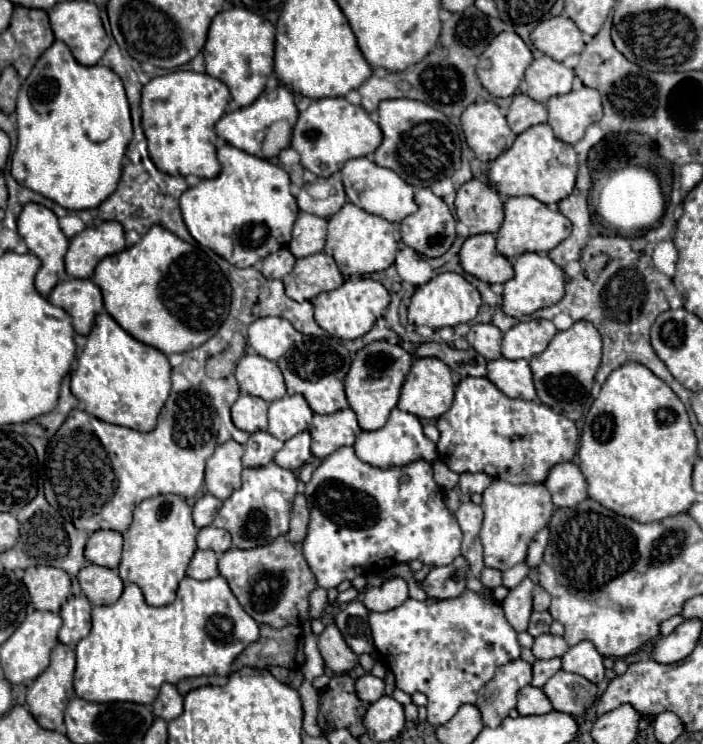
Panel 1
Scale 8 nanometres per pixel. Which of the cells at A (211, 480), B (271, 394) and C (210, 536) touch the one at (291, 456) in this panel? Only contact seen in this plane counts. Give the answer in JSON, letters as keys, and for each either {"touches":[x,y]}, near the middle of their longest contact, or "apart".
{"A":"apart","B":"apart","C":"apart"}

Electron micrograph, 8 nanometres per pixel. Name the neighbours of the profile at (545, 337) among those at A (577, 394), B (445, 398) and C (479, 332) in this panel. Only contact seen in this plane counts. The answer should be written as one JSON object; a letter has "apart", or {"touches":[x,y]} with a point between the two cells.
{"A":{"touches":[545,347]},"B":"apart","C":{"touches":[500,345]}}

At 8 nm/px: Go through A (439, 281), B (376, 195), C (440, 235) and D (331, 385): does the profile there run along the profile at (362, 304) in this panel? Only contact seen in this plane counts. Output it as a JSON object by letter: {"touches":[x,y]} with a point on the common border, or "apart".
{"A":"apart","B":"apart","C":"apart","D":{"touches":[337,337]}}

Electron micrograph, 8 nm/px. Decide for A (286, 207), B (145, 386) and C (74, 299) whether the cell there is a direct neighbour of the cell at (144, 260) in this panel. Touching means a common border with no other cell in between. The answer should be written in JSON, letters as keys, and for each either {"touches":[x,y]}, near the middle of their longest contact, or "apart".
{"A":{"touches":[201,247]},"B":{"touches":[132,335]},"C":{"touches":[100,292]}}

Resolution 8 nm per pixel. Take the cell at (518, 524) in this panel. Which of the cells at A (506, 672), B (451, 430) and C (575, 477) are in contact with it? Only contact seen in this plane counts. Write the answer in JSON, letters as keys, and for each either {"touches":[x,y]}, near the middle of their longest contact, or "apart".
{"A":"apart","B":{"touches":[518,484]},"C":{"touches":[550,495]}}

